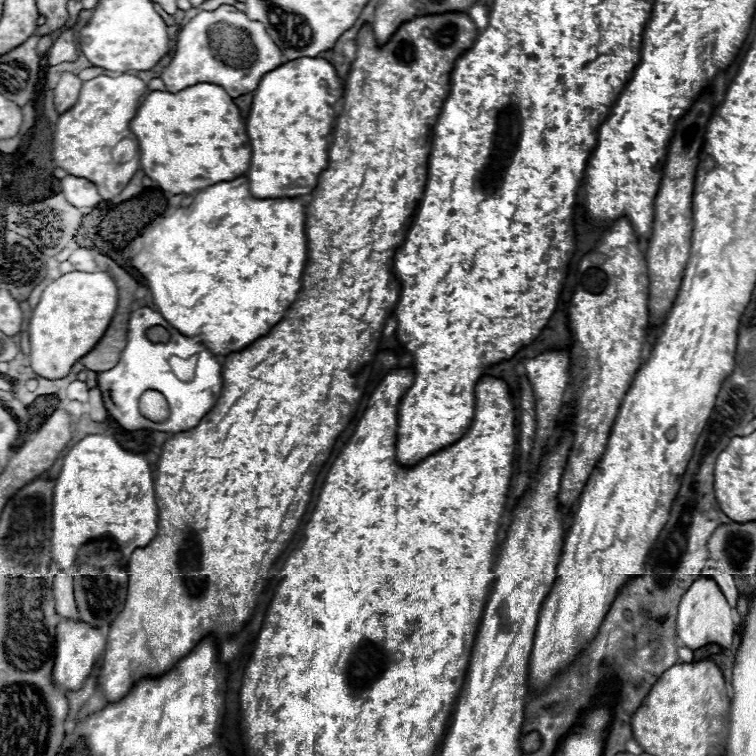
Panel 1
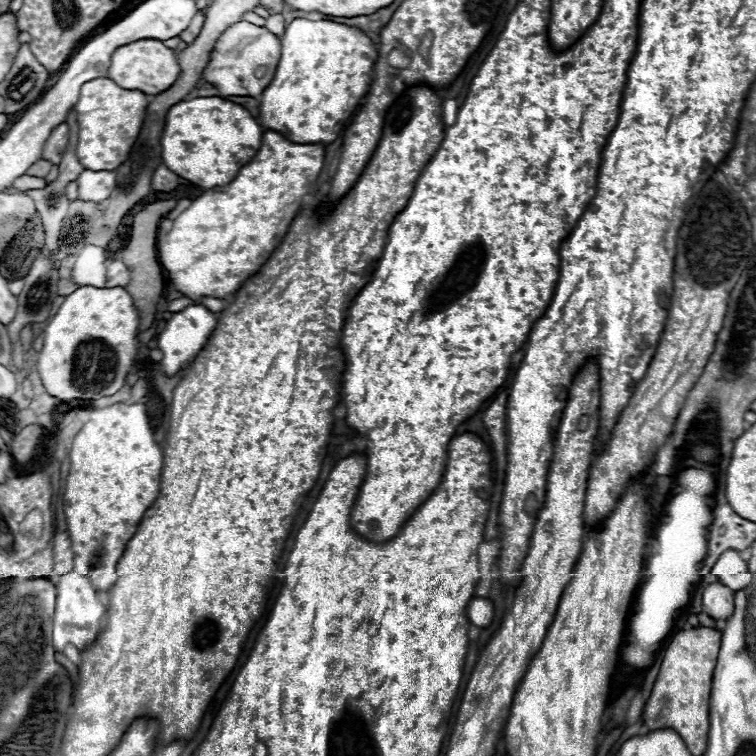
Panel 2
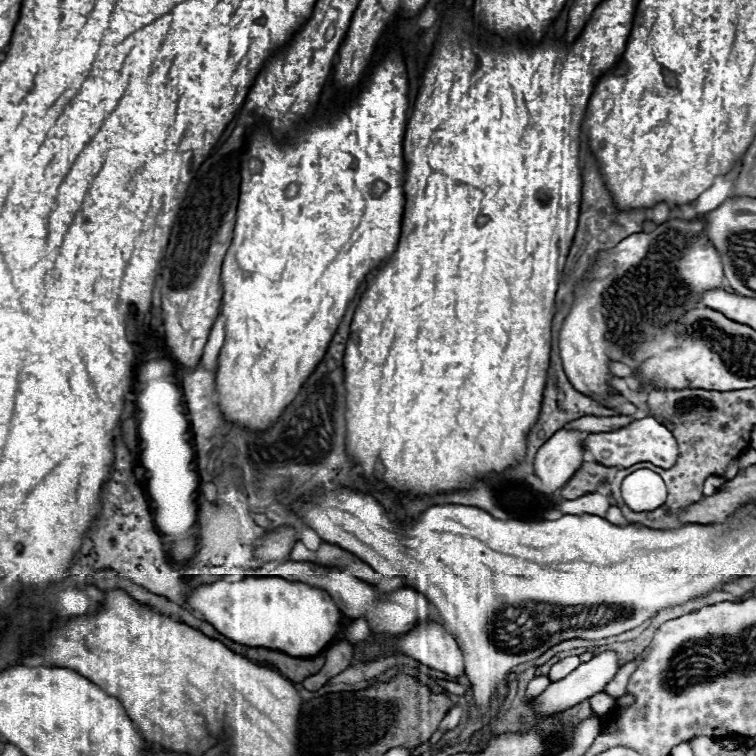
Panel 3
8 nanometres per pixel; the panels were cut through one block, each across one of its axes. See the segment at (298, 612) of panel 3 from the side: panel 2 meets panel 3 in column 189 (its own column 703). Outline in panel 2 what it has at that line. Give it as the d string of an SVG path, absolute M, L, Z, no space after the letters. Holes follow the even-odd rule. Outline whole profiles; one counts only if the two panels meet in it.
M716 582L716 584L708 584L704 588L704 594L702 594L702 604L704 604L704 612L712 618L728 618L734 614L734 592Z

